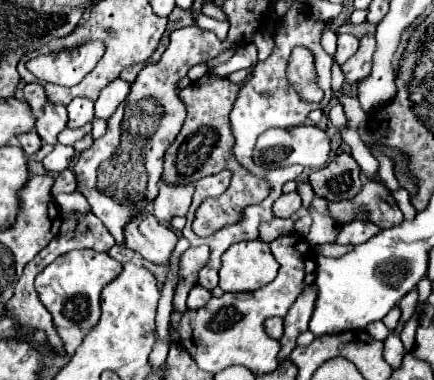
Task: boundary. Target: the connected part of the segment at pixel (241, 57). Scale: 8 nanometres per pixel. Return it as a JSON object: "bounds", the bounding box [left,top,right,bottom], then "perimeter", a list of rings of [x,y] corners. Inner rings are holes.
{"bounds":[214,44,258,76],"perimeter":[[[244,44],[244,46],[240,46],[240,48],[236,48],[234,56],[232,56],[226,64],[218,64],[218,66],[214,68],[214,72],[216,72],[218,76],[228,76],[228,74],[232,74],[232,72],[236,72],[236,70],[252,68],[256,62],[258,62],[258,58],[256,58],[256,46],[254,46],[254,44]]]}

